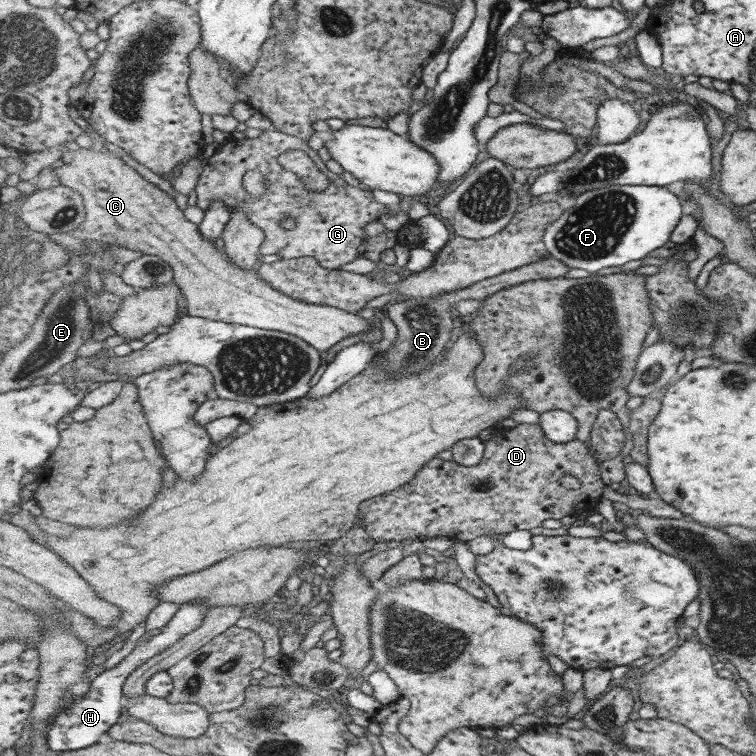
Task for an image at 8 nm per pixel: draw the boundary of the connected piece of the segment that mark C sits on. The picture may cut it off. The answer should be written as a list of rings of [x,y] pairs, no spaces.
[[[80,148],[77,150],[63,149],[61,159],[53,167],[53,173],[60,180],[61,185],[73,188],[83,196],[83,204],[86,207],[86,220],[81,228],[66,232],[71,237],[84,240],[99,240],[131,251],[139,251],[143,255],[160,256],[169,263],[174,270],[174,280],[181,286],[182,294],[187,298],[187,313],[213,321],[239,323],[245,326],[265,330],[277,330],[287,334],[293,334],[303,338],[315,346],[319,352],[325,352],[333,348],[337,342],[345,340],[347,336],[360,332],[376,330],[377,320],[363,320],[357,313],[340,310],[333,306],[320,306],[300,302],[297,298],[283,294],[275,289],[269,282],[265,282],[261,276],[251,270],[243,270],[225,252],[219,252],[215,243],[202,238],[199,225],[189,222],[179,208],[179,204],[161,188],[147,182],[135,168],[131,168],[123,158],[107,149],[102,151],[93,148]]]

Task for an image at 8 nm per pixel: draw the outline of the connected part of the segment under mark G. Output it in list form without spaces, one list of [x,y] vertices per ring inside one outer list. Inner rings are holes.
[[[281,130],[264,131],[254,138],[245,137],[241,140],[230,138],[225,144],[220,145],[218,151],[205,161],[205,168],[196,194],[196,205],[204,212],[209,211],[215,203],[226,205],[232,214],[235,210],[244,211],[247,219],[266,232],[266,242],[260,251],[262,256],[277,254],[282,259],[317,257],[319,263],[331,270],[341,270],[345,264],[360,257],[359,246],[369,238],[365,232],[365,226],[369,222],[379,222],[379,220],[384,222],[387,218],[394,216],[394,212],[385,204],[378,202],[368,189],[362,186],[351,186],[343,180],[341,175],[337,176],[327,170],[325,162],[321,160],[317,150],[313,150],[309,146],[307,140],[285,134]],[[288,150],[302,150],[312,160],[316,169],[327,176],[329,184],[322,192],[310,192],[309,188],[305,186],[303,178],[299,178],[299,174],[295,174],[295,170],[287,170],[287,166],[283,166],[283,154],[287,154]],[[249,171],[262,171],[262,174],[269,179],[269,190],[264,196],[254,198],[244,186],[244,178]],[[285,219],[295,219],[296,228],[289,230],[284,228],[281,222]]]

